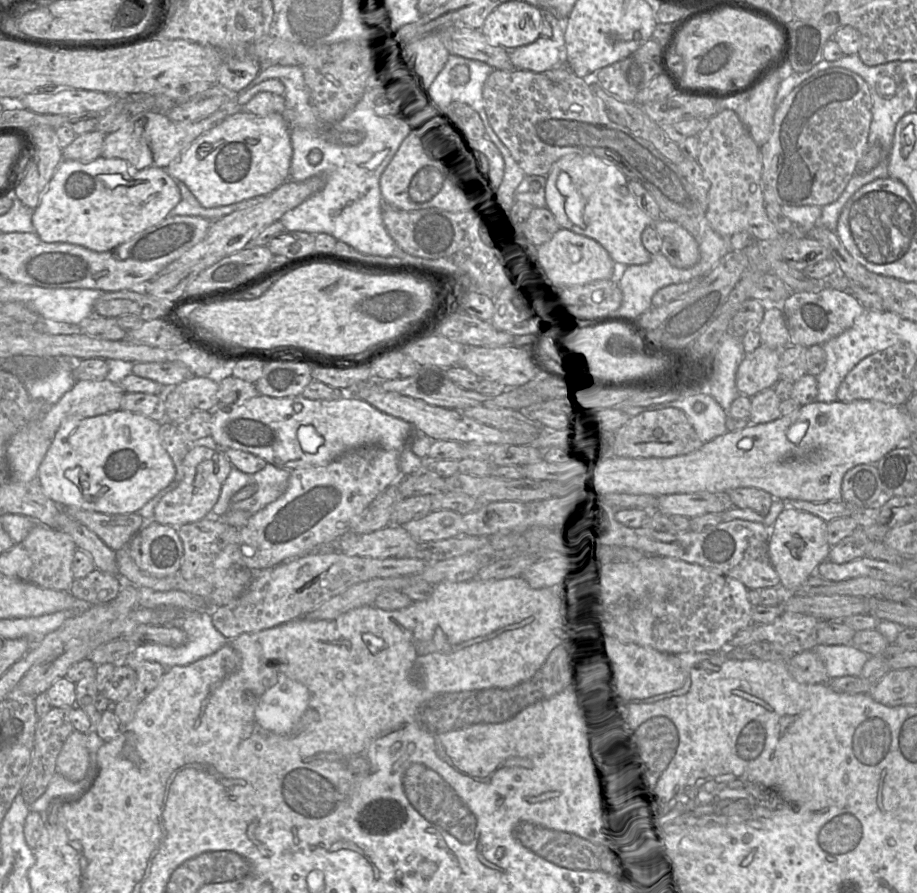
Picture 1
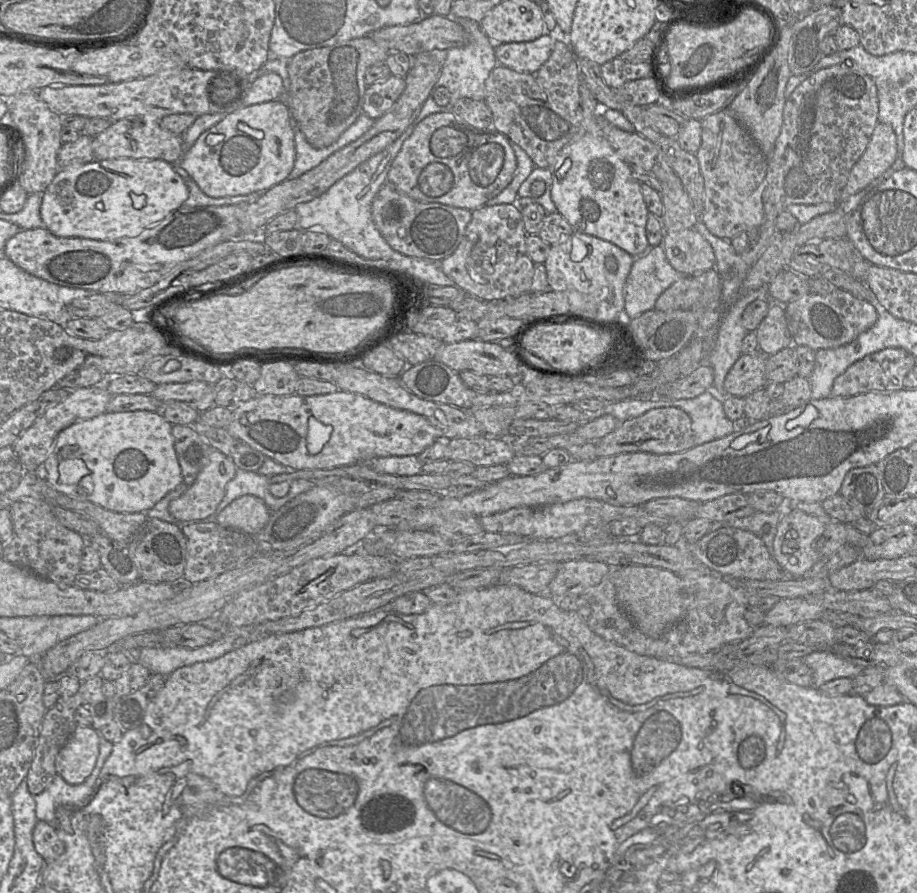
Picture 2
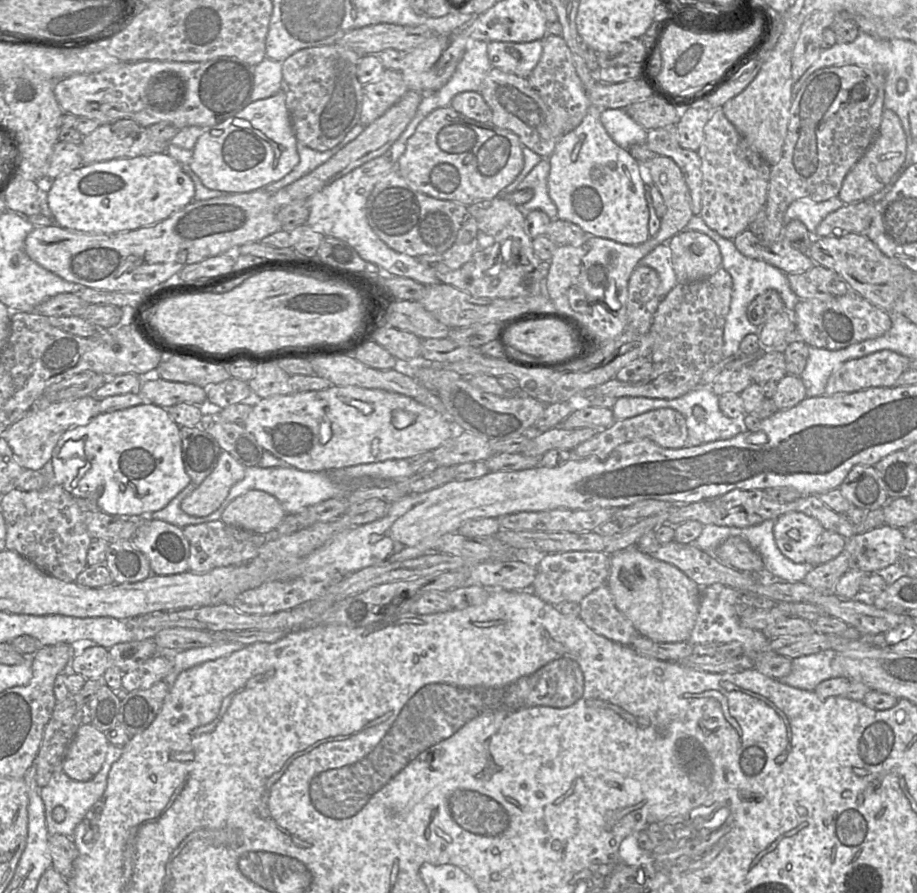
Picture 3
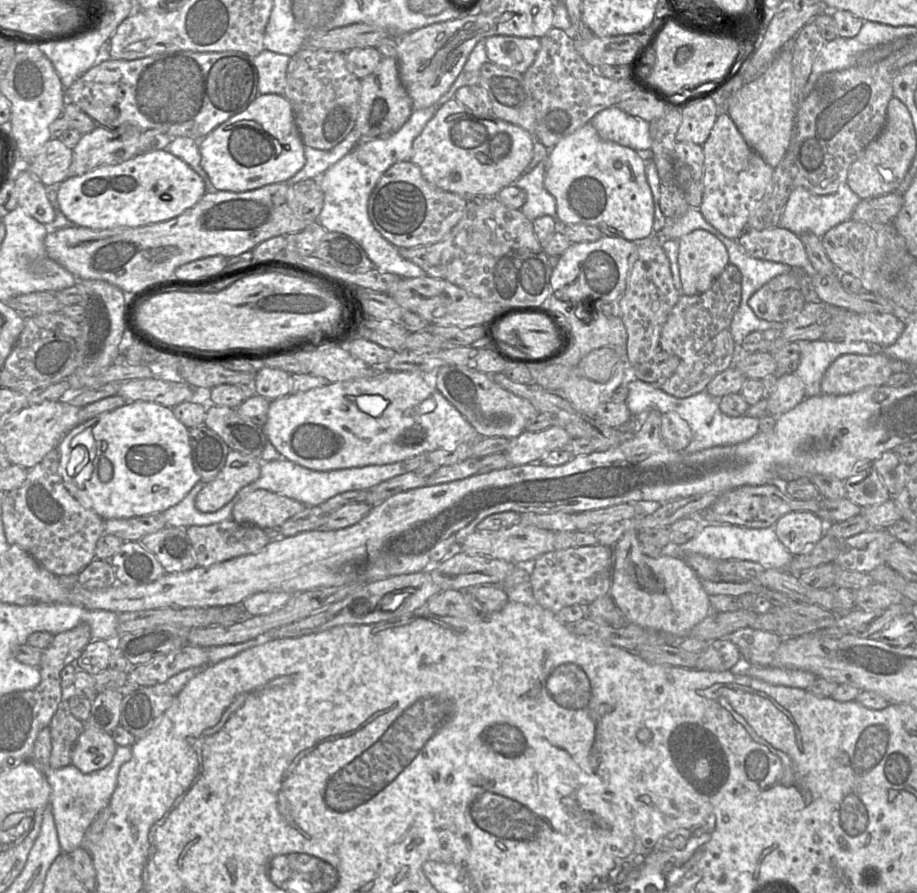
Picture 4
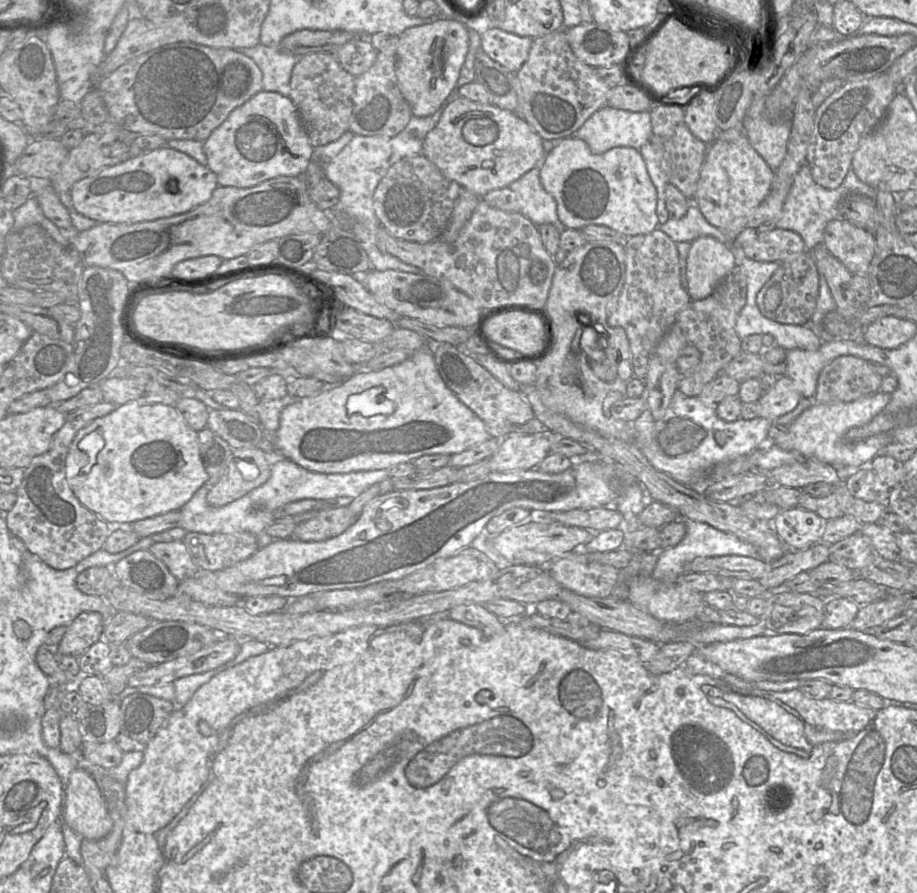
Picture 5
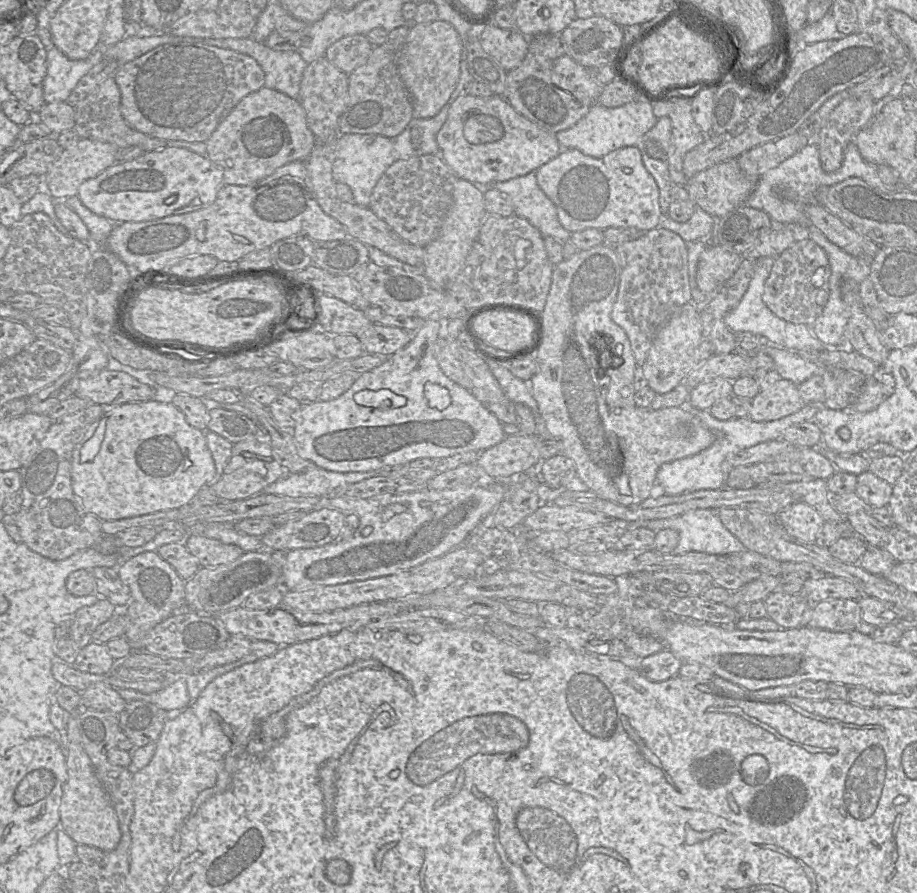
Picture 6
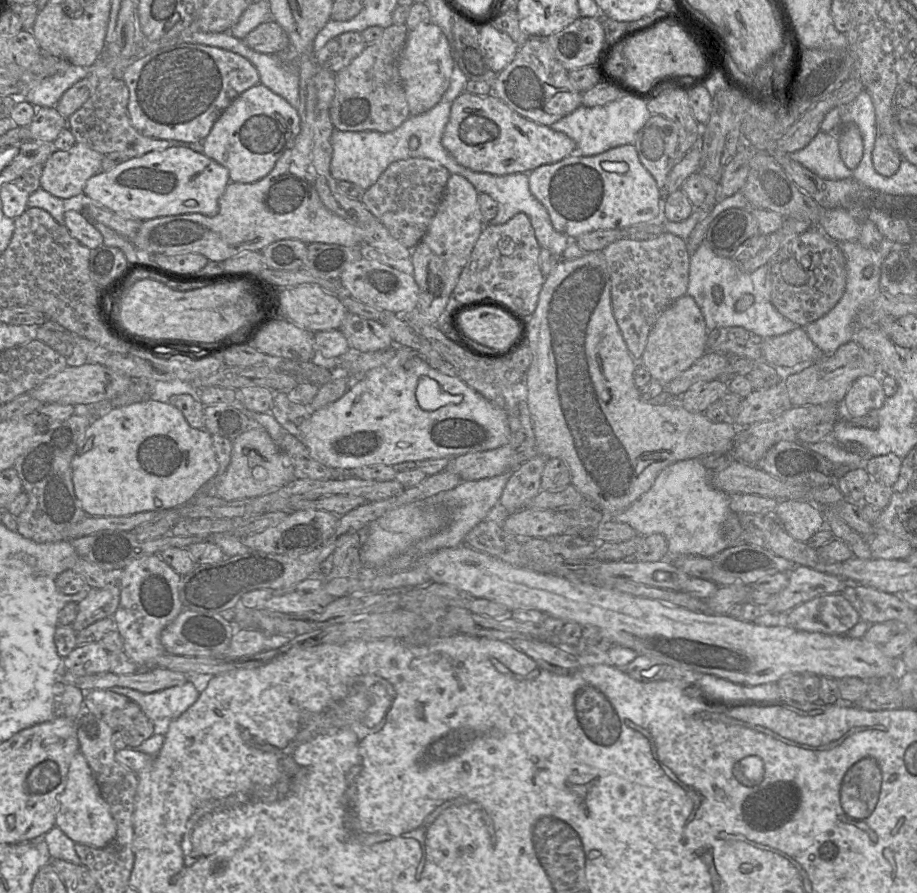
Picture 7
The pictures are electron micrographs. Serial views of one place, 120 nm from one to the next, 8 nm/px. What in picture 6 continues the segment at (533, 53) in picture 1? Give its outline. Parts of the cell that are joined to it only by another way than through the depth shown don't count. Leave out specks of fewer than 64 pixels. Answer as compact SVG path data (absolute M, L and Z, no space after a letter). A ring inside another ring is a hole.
M494 23L486 25L479 39L483 49L507 72L518 67L528 51L528 37L517 29L503 29Z

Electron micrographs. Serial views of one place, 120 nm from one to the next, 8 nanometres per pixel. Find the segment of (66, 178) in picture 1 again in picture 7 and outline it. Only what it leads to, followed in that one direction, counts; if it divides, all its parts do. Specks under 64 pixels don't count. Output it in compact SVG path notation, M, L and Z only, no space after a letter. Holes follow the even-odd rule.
M173 146L130 158L111 170L98 172L88 179L83 192L107 209L142 221L193 213L214 217L219 212L219 199L230 182L228 169L204 153Z

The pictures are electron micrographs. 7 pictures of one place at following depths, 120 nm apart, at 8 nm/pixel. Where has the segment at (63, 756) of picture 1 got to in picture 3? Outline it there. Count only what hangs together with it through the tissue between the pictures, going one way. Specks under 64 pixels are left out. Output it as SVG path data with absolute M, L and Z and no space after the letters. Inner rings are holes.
M91 723L80 725L66 751L63 772L76 781L92 779L103 765L109 744L105 733Z

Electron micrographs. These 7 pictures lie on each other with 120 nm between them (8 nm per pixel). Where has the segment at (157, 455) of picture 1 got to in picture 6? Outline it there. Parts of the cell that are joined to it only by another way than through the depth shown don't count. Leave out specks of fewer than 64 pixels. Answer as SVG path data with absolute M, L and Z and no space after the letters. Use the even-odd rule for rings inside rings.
M148 400L108 408L92 423L72 454L72 489L83 508L101 521L114 521L177 509L189 503L199 490L211 485L215 463L207 446L205 431L191 426L173 403Z

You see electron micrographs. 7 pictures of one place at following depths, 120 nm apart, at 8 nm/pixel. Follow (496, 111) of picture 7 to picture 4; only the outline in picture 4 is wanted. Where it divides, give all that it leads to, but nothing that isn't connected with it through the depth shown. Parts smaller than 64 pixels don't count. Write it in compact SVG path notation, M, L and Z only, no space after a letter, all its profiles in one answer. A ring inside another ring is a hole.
M452 98L440 106L412 144L410 161L419 166L424 178L436 187L466 200L496 197L501 189L518 180L533 157L535 136L525 129L496 118L476 117L462 103Z

